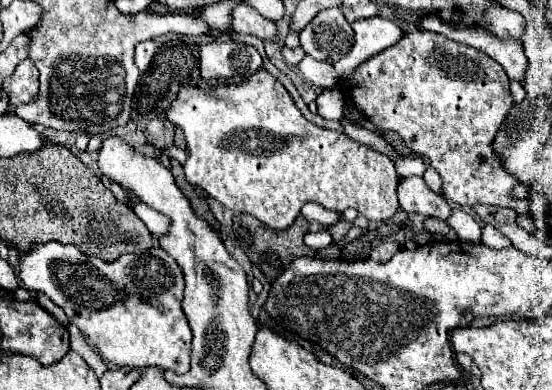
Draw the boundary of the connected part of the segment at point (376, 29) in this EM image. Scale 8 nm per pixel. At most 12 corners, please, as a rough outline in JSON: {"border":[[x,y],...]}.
{"border":[[381,16],[353,24],[355,44],[335,64],[341,80],[357,64],[397,44],[403,30]]}

